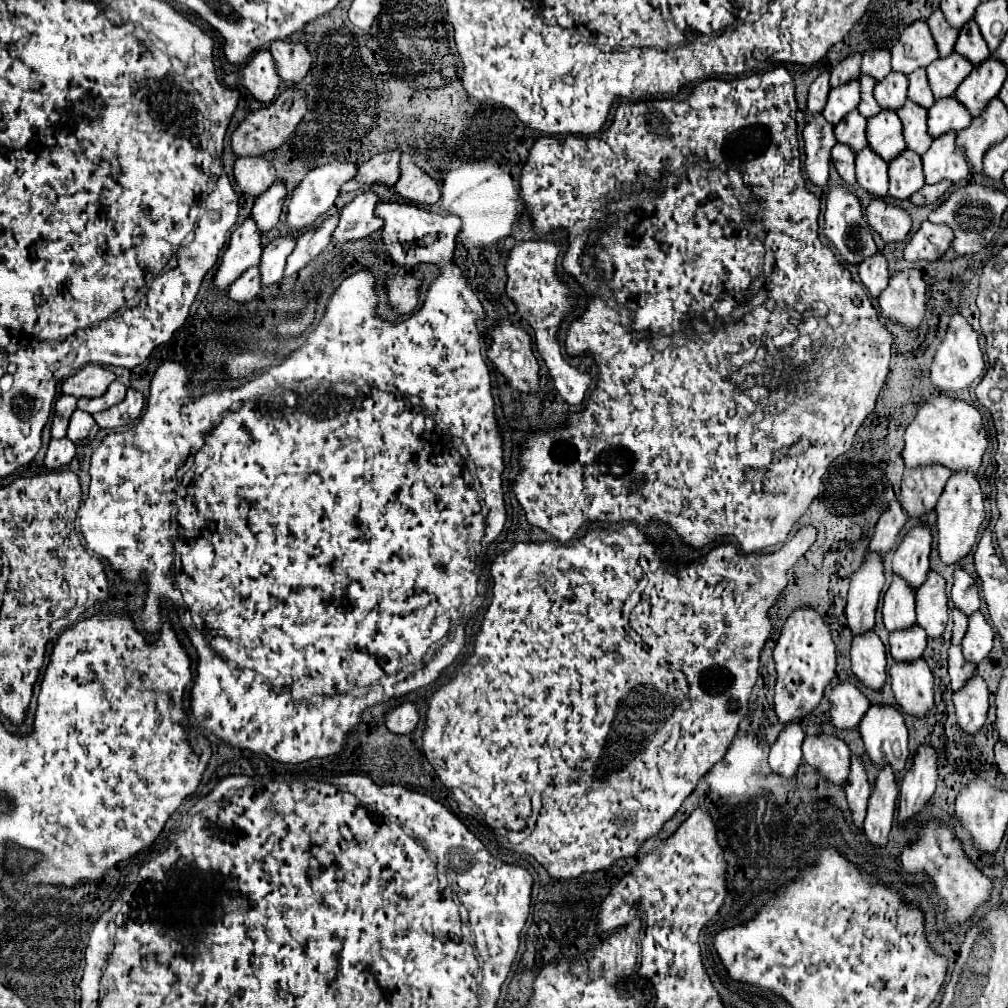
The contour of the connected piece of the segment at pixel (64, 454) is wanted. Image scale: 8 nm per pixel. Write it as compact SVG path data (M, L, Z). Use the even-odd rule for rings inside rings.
M61 438L61 440L51 440L49 450L45 454L45 466L49 470L57 470L65 464L69 464L75 456L75 444L69 438Z

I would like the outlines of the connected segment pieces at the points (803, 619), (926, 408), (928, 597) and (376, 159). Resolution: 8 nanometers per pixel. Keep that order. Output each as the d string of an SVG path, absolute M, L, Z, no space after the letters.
M811 608L795 610L783 626L783 632L773 650L773 658L777 668L775 712L779 722L787 726L797 722L801 716L809 716L821 704L823 692L835 676L837 660L829 626Z
M937 396L927 400L919 408L915 420L907 426L903 460L905 468L925 468L943 464L953 474L955 472L977 474L985 450L987 450L987 434L983 430L979 410L963 400Z
M929 572L927 582L915 592L917 596L917 624L927 632L927 638L941 638L947 626L947 596L945 596L945 580Z
M383 152L373 156L369 162L359 166L357 176L341 188L341 194L373 186L391 188L399 180L399 156L399 152Z

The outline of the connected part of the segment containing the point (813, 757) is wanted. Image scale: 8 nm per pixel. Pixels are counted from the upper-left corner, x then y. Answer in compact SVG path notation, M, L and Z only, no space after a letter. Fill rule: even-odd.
M807 736L803 742L803 760L815 768L825 782L845 786L851 754L845 742L831 736Z

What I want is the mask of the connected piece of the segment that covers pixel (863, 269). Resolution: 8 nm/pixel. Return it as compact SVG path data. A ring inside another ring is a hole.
M877 252L871 260L865 260L859 266L859 276L861 276L861 282L865 284L865 288L869 290L869 294L873 298L879 298L879 294L883 292L883 288L887 288L887 282L889 282L887 260L883 258L883 254Z

